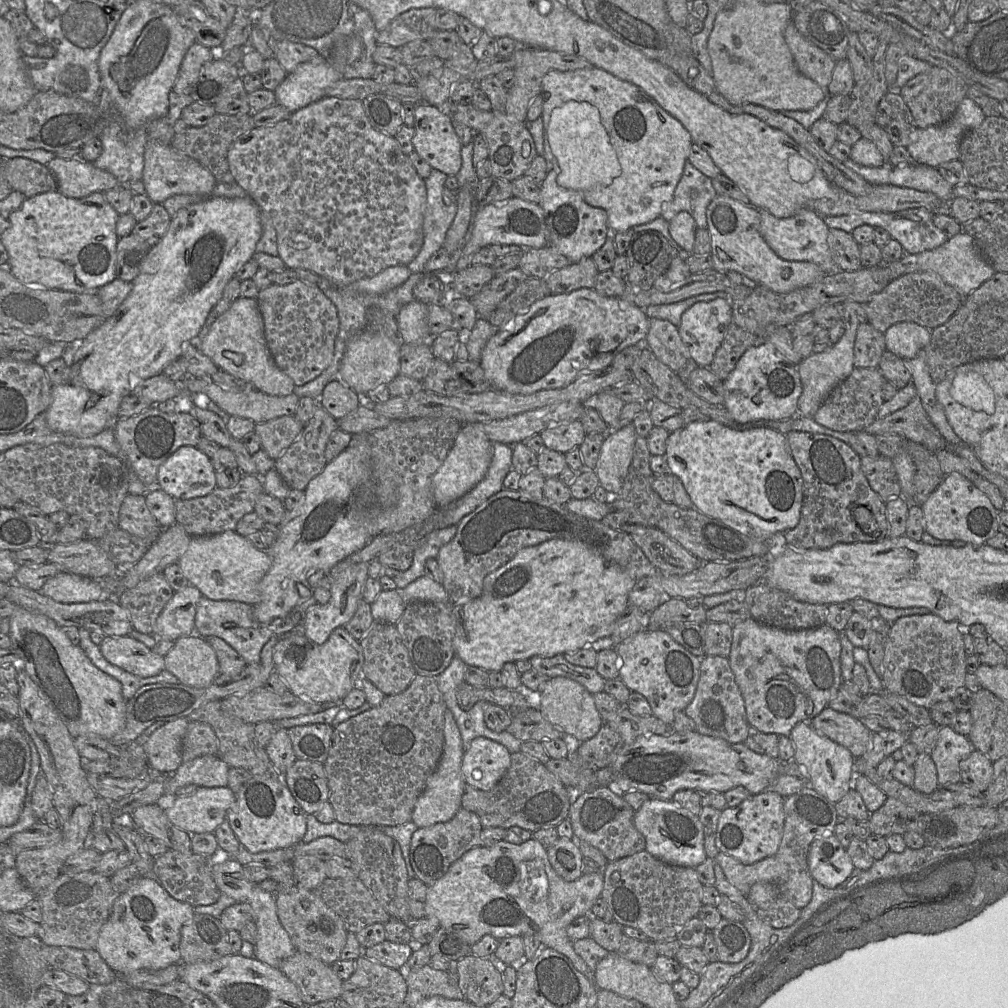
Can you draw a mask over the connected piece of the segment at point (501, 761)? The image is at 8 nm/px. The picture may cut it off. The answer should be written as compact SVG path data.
M476 737L464 752L461 771L467 785L489 791L510 765L511 754L505 746L486 737Z

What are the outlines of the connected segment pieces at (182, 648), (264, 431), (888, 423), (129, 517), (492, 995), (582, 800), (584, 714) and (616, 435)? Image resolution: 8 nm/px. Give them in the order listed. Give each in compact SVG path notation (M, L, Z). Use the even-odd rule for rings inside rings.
M196 633L177 639L164 659L165 669L184 685L207 687L219 673L216 652L205 638Z
M281 416L255 426L262 448L273 459L278 459L303 431L295 416Z
M918 395L910 403L885 418L876 419L864 431L874 436L898 434L903 438L921 444L928 434L934 433L935 426L930 421Z
M127 494L119 512L119 528L138 536L147 537L152 532L161 533L163 528L151 514L144 495Z
M469 954L456 962L456 970L466 1001L487 1007L503 994L501 968L493 959Z
M595 787L584 792L571 804L568 820L576 841L598 848L606 859L615 861L645 850L644 836L633 824L635 811L613 787Z
M566 677L549 678L543 684L539 691L539 710L546 720L574 741L584 742L591 739L604 725L593 695L578 682Z
M633 423L608 435L600 450L595 473L603 487L616 498L630 467L637 434Z

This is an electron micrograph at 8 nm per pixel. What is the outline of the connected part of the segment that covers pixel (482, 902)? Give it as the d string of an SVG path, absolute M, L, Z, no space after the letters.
M534 839L522 844L501 840L491 846L478 846L456 860L437 882L428 887L425 902L426 917L436 918L440 926L454 932L470 946L484 935L501 940L510 936L533 935L548 947L566 956L574 967L594 984L594 971L575 953L573 942L567 936L568 925L578 916L589 914L596 899L601 897L604 885L603 869L596 873L583 874L574 881L565 881L552 868L546 848Z

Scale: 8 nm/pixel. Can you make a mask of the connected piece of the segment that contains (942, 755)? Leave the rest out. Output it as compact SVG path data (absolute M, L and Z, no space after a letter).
M952 726L939 728L937 743L930 756L937 769L940 787L960 782L960 762L974 750L969 738L957 733Z

